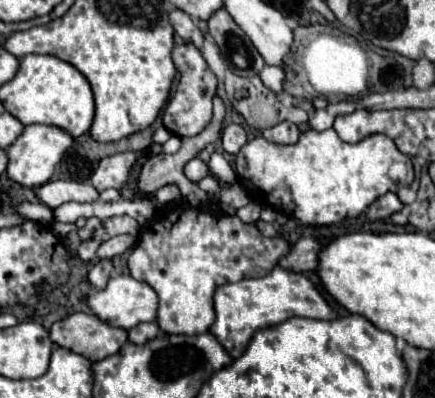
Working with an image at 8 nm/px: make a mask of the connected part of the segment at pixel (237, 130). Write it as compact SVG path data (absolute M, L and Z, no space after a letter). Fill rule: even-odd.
M228 125L222 133L222 145L224 145L224 151L226 153L232 153L236 155L240 151L240 147L246 143L248 135L246 135L246 129L242 125Z

